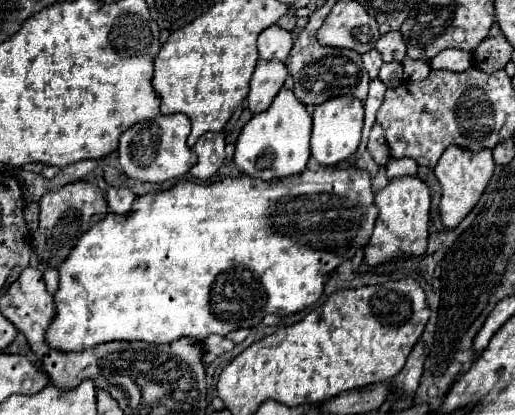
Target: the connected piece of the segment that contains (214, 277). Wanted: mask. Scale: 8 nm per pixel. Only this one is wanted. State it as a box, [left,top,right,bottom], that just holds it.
[45,168,377,352]

